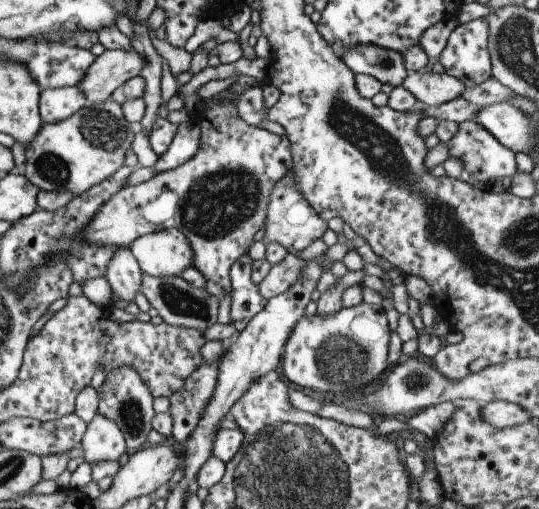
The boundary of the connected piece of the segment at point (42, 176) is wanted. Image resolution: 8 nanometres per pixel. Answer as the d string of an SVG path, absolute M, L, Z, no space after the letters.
M113 99L94 105L88 104L67 120L57 124L43 124L38 137L26 148L24 177L40 191L81 196L84 192L90 191L90 188L110 179L125 165L126 152L131 150L136 131L137 127L124 117L122 106Z

